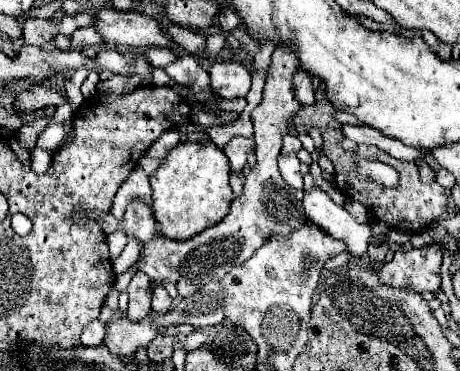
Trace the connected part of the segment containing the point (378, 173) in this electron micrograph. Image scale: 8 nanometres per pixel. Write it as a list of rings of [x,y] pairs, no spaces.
[[[356,160],[356,162],[358,162],[358,172],[362,176],[368,176],[370,180],[380,182],[386,188],[392,188],[398,182],[398,172],[388,164],[382,164],[376,160]]]

